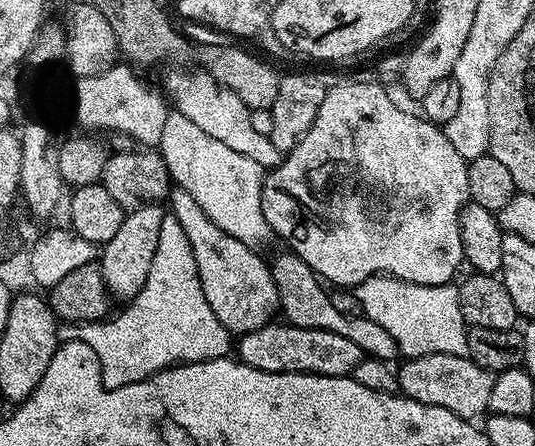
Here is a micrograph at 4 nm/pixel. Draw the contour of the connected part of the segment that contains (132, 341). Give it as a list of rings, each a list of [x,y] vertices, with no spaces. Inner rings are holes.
[[[173,216],[162,220],[162,232],[158,236],[158,249],[154,252],[154,260],[150,263],[150,276],[146,276],[146,284],[127,303],[121,314],[113,313],[107,320],[98,322],[82,322],[64,324],[59,327],[61,339],[75,340],[90,344],[94,348],[97,360],[100,361],[100,380],[106,390],[117,390],[126,384],[141,382],[159,370],[185,362],[205,362],[215,358],[223,358],[229,353],[230,334],[224,326],[215,320],[207,320],[202,284],[199,282],[198,268],[195,266],[194,252],[182,225]]]

